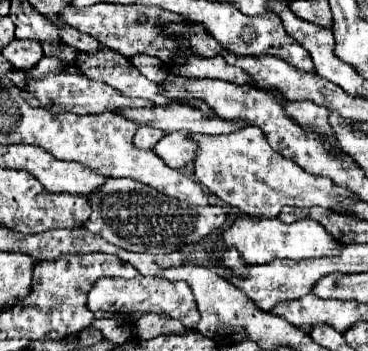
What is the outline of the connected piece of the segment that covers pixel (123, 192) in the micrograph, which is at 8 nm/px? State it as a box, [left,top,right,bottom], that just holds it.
[85,179,227,253]

